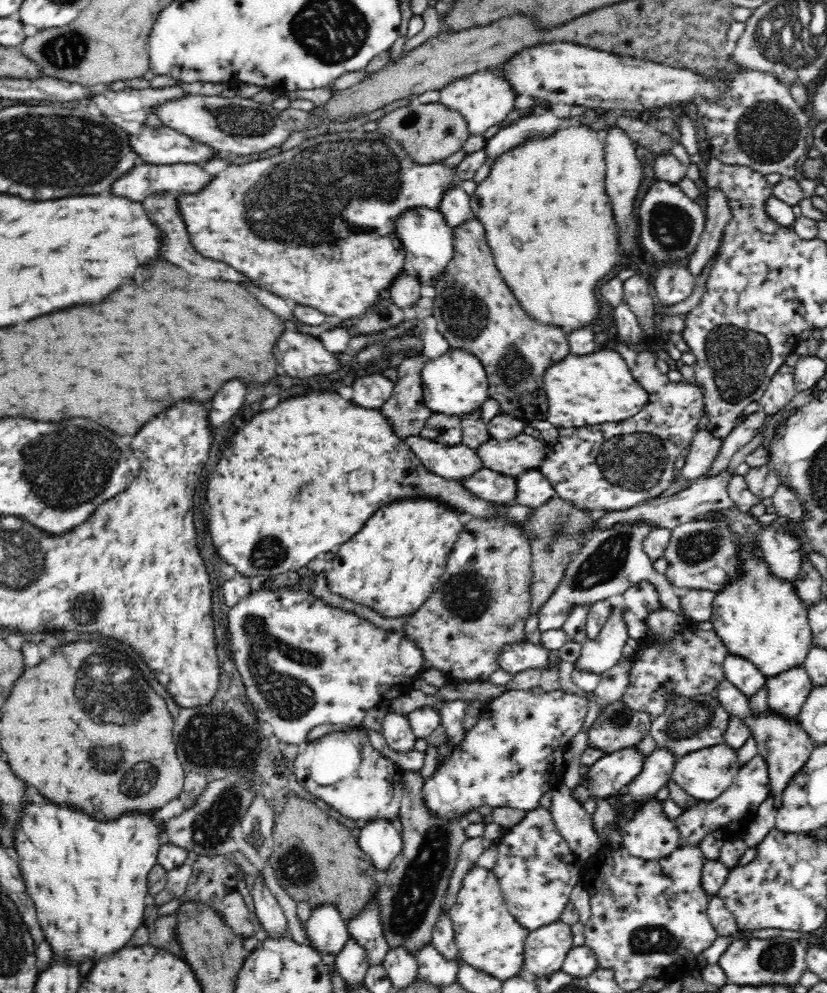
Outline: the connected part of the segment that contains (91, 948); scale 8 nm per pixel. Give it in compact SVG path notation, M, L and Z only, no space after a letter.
M36 796L32 801L33 803L28 803L25 806L23 810L25 815L21 818L21 823L17 826L15 832L16 858L21 869L21 875L23 876L27 893L34 901L38 922L44 933L44 940L50 945L53 959L79 968L88 959L98 960L102 956L114 954L116 950L120 950L120 946L126 946L128 944L128 940L132 938L134 931L144 922L144 908L146 908L146 902L149 901L148 896L146 896L146 890L148 888L147 876L150 869L157 863L156 854L158 852L158 846L161 846L165 842L162 838L162 827L160 827L160 824L154 823L154 813L151 815L150 813L146 813L144 815L142 812L136 813L136 811L130 811L116 820L100 822L78 809L74 810L72 807L66 808L66 806L55 805L42 797Z

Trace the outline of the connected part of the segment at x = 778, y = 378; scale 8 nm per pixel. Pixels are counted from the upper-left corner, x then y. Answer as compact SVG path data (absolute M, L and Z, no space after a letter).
M782 365L771 378L770 384L759 400L759 406L767 415L780 413L799 392L794 387L793 367Z

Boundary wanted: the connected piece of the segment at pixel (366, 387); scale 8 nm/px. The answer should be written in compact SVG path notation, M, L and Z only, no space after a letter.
M380 373L363 376L352 384L354 402L364 408L380 408L390 398L394 386L393 380Z

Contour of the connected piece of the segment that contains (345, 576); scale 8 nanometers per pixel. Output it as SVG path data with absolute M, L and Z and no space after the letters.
M404 499L378 510L370 522L348 542L342 544L331 569L324 572L329 591L366 606L386 618L412 616L434 592L446 566L446 558L462 532L464 517L436 499Z

